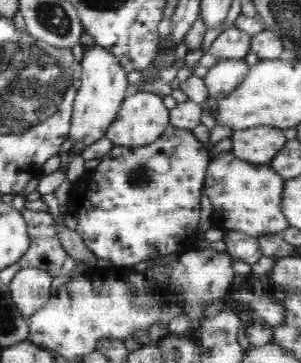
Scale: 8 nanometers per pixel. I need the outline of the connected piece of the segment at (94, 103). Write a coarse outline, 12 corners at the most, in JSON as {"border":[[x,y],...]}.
{"border":[[84,50],[69,126],[78,154],[106,137],[131,90],[108,50]]}

